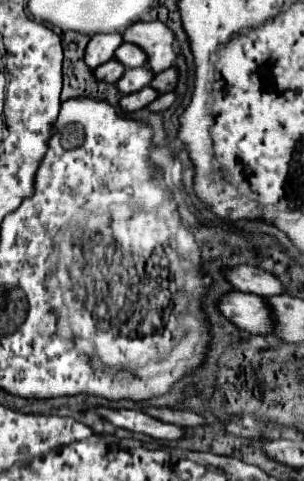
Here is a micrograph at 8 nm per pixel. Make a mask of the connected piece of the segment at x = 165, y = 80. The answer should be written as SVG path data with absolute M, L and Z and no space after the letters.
M170 67L170 69L162 71L162 73L158 73L158 75L152 79L150 85L152 85L154 89L158 89L160 93L168 93L168 91L174 91L176 83L178 83L178 69L176 69L176 67Z

